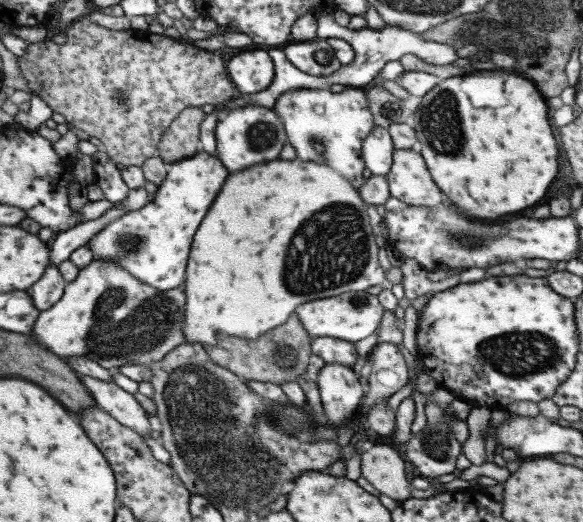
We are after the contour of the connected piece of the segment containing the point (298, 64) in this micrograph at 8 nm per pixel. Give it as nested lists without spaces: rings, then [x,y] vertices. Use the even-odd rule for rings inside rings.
[[[320,37],[309,42],[290,41],[280,49],[297,70],[309,76],[329,76],[341,65],[334,50]]]

